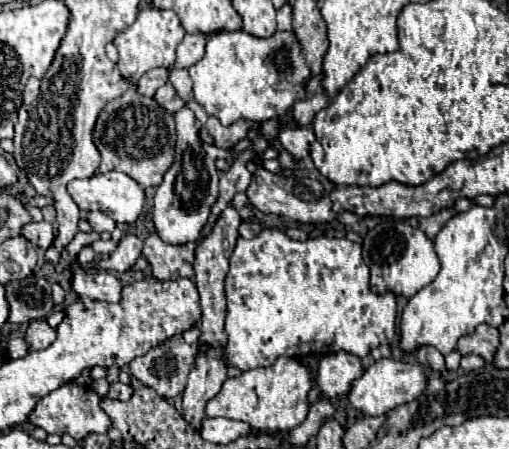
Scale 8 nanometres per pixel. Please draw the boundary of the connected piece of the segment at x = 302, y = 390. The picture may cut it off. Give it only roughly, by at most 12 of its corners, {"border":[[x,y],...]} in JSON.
{"border":[[281,356],[207,402],[259,432],[299,426],[317,372]]}

